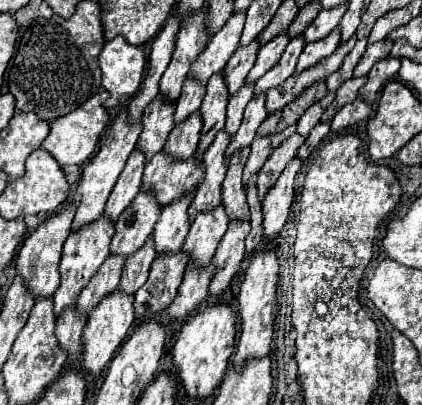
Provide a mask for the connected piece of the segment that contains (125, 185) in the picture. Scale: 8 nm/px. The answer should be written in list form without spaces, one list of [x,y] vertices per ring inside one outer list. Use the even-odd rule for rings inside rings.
[[[134,151],[130,155],[130,159],[126,161],[124,173],[120,175],[118,185],[112,189],[106,209],[104,209],[104,217],[110,219],[112,223],[118,221],[120,213],[124,213],[124,209],[128,209],[130,203],[134,201],[134,197],[140,193],[142,171],[144,171],[144,155]]]

